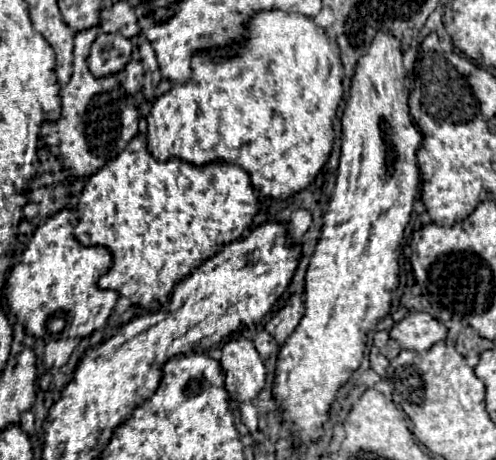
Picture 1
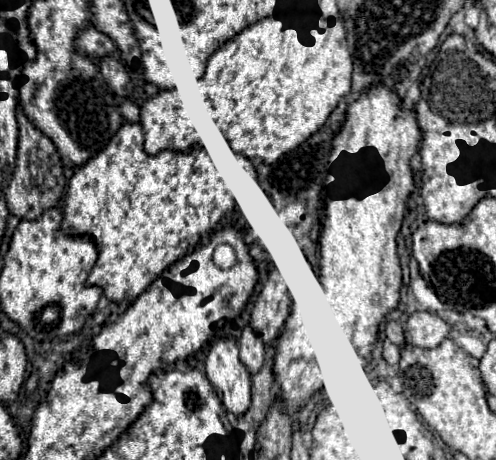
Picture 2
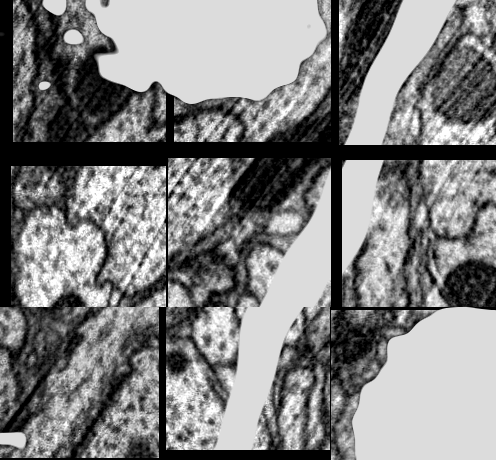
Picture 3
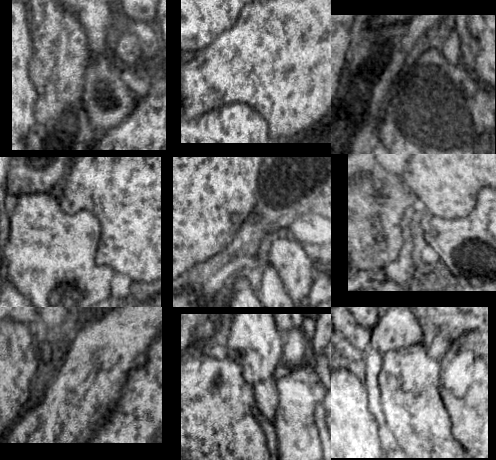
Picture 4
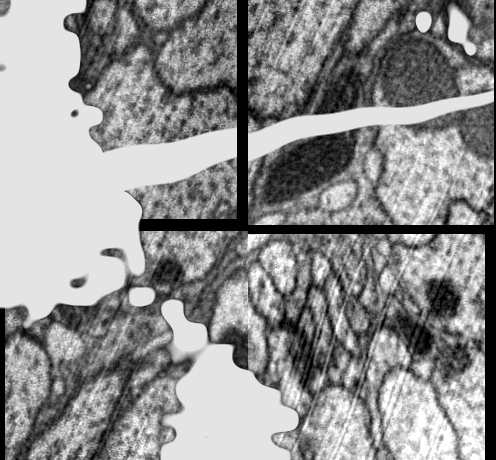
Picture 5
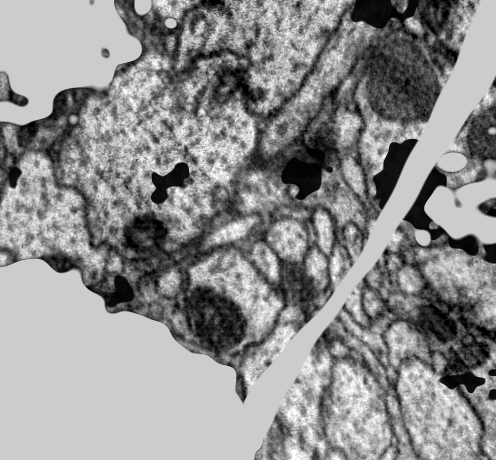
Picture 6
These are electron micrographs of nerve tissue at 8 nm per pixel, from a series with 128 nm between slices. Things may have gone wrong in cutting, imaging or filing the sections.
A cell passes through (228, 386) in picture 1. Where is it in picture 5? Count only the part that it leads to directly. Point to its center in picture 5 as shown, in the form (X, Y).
(244, 334)

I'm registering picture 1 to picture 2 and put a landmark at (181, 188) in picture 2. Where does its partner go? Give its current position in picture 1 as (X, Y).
(198, 193)

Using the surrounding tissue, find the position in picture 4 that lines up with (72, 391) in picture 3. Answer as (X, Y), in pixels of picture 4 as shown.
(90, 385)

